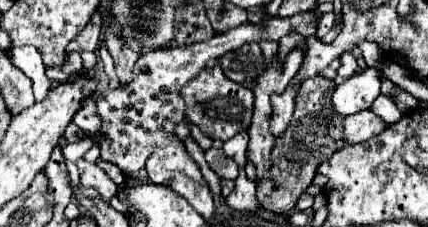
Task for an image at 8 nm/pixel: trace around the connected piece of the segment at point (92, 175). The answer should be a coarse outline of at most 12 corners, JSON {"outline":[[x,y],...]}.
{"outline":[[80,159],[80,181],[100,191],[116,195],[116,183],[98,165]]}

